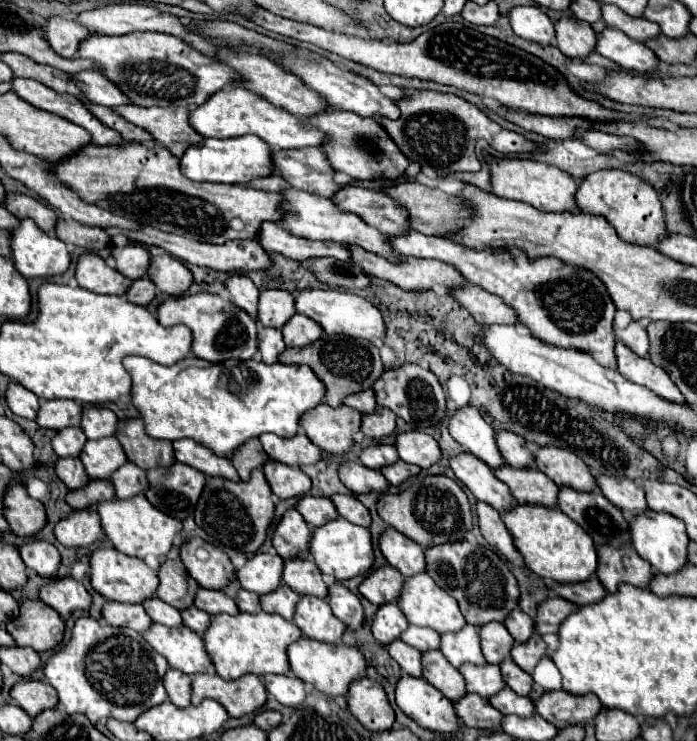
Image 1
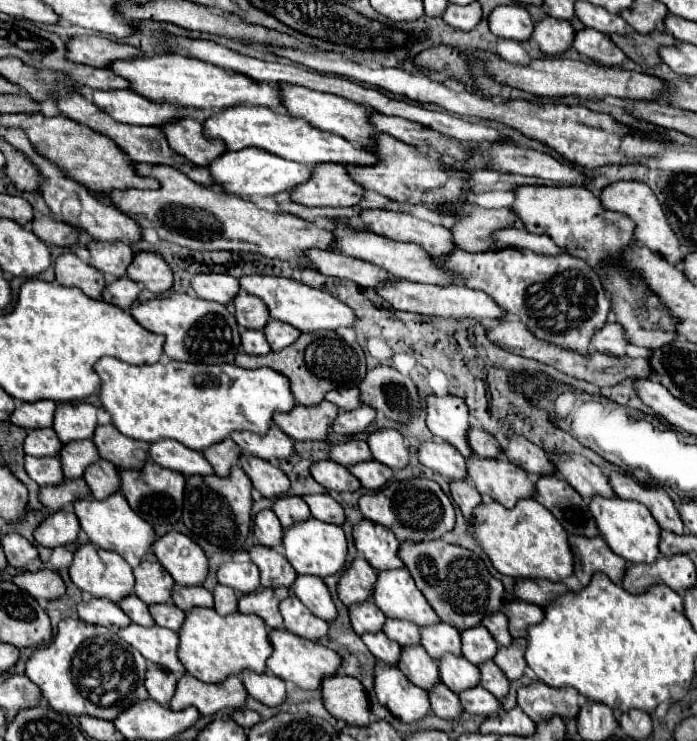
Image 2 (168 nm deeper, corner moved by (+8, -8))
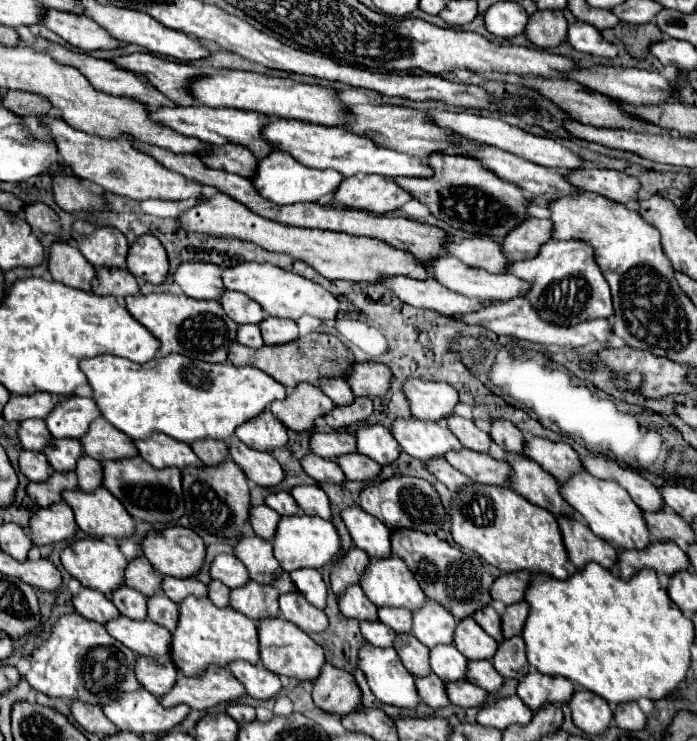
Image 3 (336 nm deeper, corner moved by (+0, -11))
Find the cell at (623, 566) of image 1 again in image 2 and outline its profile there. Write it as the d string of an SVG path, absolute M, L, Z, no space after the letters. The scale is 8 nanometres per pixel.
M570 535L570 547L576 557L574 575L578 577L578 581L584 587L590 583L594 573L604 573L614 583L622 583L628 563L624 559L616 557L616 553L612 553L612 549L608 549L608 543L602 537L588 539L588 537Z

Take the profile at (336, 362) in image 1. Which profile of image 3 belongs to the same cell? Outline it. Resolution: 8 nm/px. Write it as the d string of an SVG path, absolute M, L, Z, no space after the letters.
M312 332L302 338L296 338L288 344L276 344L276 346L262 346L258 350L234 344L228 350L228 360L234 366L256 366L262 372L270 374L276 382L284 384L288 390L292 390L300 382L318 384L322 376L326 378L344 378L348 368L352 366L352 352L340 342L338 336L326 334L326 332Z

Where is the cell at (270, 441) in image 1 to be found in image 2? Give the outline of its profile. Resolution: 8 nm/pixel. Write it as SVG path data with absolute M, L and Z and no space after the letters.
M272 425L264 437L256 433L232 433L232 439L242 451L264 461L276 463L276 459L290 459L294 455L294 441L278 425Z

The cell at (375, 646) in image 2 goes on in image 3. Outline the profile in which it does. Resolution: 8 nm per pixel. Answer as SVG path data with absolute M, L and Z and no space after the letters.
M360 622L360 630L366 642L380 646L380 648L388 648L392 646L396 632L392 632L392 628L388 628L386 624L380 622Z

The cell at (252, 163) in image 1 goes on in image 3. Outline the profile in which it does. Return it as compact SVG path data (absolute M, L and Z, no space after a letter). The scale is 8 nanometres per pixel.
M274 150L270 156L260 160L256 176L254 176L254 186L266 200L272 200L276 204L296 204L296 202L316 202L322 196L334 194L342 180L344 180L344 176L336 170L308 168L308 166L300 164L298 160L292 160L292 156L288 156L288 152Z

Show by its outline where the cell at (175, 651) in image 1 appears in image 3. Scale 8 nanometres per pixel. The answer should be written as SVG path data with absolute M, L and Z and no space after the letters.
M118 616L106 624L110 636L120 640L126 648L142 656L168 656L172 634L152 620L132 620L126 616Z

